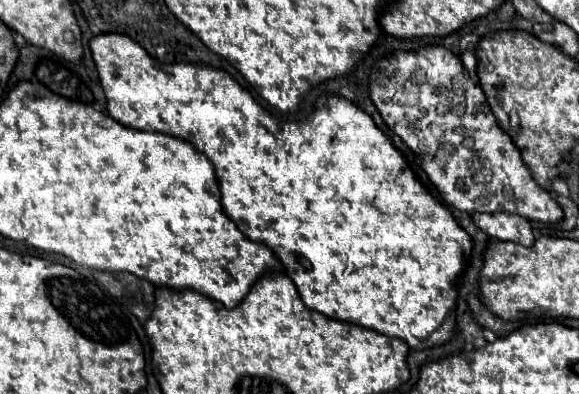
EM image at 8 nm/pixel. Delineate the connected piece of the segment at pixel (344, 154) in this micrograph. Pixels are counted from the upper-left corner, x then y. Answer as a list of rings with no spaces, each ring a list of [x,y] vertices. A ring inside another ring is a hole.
[[[116,32],[92,36],[90,50],[92,50],[92,58],[94,58],[94,64],[96,64],[96,70],[100,76],[100,84],[102,84],[104,94],[106,94],[108,114],[114,120],[118,120],[120,124],[136,128],[136,130],[152,130],[152,132],[162,132],[162,134],[184,138],[186,142],[194,144],[196,150],[204,152],[208,156],[208,160],[214,164],[214,172],[216,172],[216,178],[220,184],[220,194],[222,194],[220,204],[224,206],[224,214],[240,228],[240,232],[244,232],[246,238],[266,244],[276,254],[282,268],[286,270],[290,280],[296,284],[296,288],[300,292],[300,300],[304,300],[304,306],[308,306],[316,312],[322,312],[324,316],[330,316],[330,318],[336,316],[336,320],[344,320],[350,324],[372,328],[372,330],[376,330],[384,336],[390,336],[390,338],[400,338],[410,348],[416,348],[416,350],[444,344],[446,340],[452,338],[454,326],[456,326],[454,312],[458,288],[460,289],[460,280],[467,267],[470,250],[472,250],[470,236],[456,224],[456,220],[452,218],[448,208],[444,204],[440,204],[430,192],[426,192],[426,188],[414,176],[414,172],[410,170],[410,166],[406,164],[402,154],[392,146],[392,140],[382,130],[376,128],[376,124],[372,122],[372,118],[364,110],[360,110],[356,104],[352,104],[350,100],[346,100],[342,96],[336,96],[336,94],[328,96],[326,94],[314,102],[314,112],[308,118],[304,118],[302,122],[288,122],[288,120],[276,118],[274,114],[270,114],[268,110],[258,106],[256,100],[250,96],[250,92],[246,92],[224,70],[218,70],[212,66],[186,64],[186,62],[180,62],[180,64],[158,62],[158,60],[150,58],[148,52],[138,42],[134,42],[130,36],[116,34]]]

